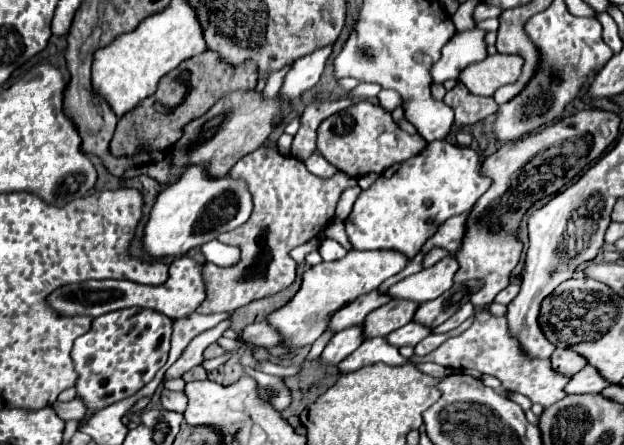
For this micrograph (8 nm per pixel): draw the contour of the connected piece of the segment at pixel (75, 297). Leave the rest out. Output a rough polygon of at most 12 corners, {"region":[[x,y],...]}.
{"region":[[180,256],[160,286],[86,280],[54,290],[58,314],[138,306],[168,318],[206,298],[202,264]]}

